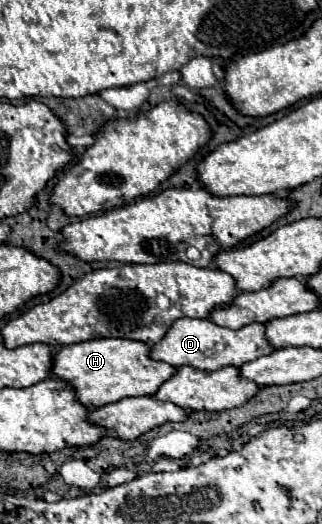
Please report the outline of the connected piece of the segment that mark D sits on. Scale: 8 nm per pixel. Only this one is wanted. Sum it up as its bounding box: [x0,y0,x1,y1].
[151,317,275,371]

